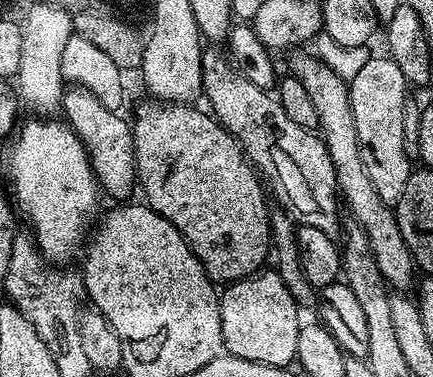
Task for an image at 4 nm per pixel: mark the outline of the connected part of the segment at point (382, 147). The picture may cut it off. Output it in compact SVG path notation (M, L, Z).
M390 56L368 57L365 68L349 80L349 100L353 112L353 124L357 128L357 144L365 172L377 188L377 196L388 204L401 200L405 184L413 169L412 159L407 157L404 143L405 104L409 99L409 84Z

